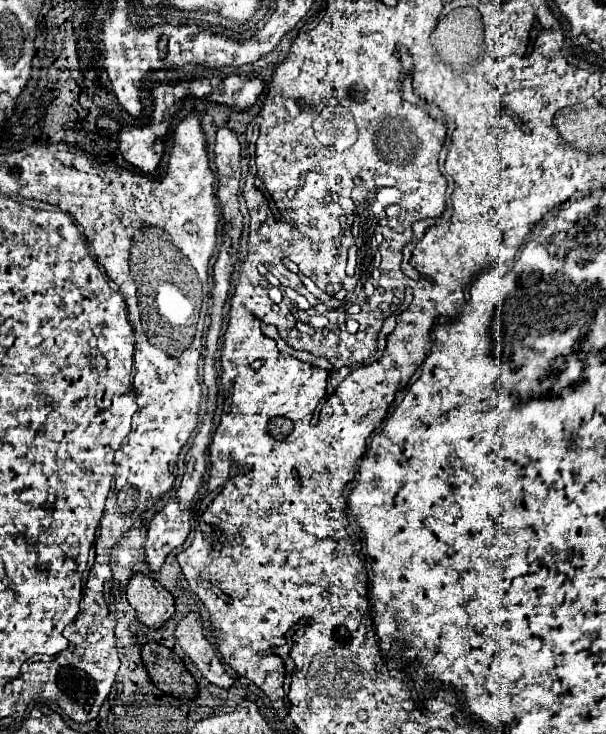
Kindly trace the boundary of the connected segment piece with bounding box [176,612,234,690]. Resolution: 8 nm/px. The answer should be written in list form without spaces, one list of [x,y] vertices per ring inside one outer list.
[[[190,612],[180,620],[176,628],[176,640],[208,682],[226,690],[232,686],[234,680],[224,670],[216,646],[204,634],[204,622],[200,620],[200,614]]]

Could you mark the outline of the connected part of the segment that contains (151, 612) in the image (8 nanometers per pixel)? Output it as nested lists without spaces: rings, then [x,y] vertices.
[[[134,574],[128,584],[128,602],[136,610],[138,620],[148,628],[162,628],[174,614],[172,594],[160,586],[154,578]]]

